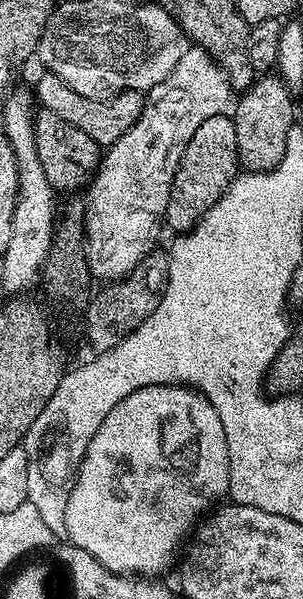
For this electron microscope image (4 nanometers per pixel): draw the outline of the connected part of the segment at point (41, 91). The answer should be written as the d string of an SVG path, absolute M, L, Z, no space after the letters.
M47 70L43 71L42 74L43 76L38 80L38 85L32 88L37 103L41 107L52 110L52 114L64 118L64 122L72 122L72 126L84 130L84 134L88 134L88 138L92 138L100 146L114 144L116 138L120 138L120 134L129 130L134 125L136 118L142 113L144 96L141 91L136 89L118 92L106 99L84 97L83 94L78 94L76 90L72 90L72 87L64 83L56 74Z

